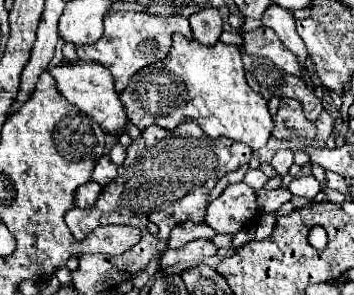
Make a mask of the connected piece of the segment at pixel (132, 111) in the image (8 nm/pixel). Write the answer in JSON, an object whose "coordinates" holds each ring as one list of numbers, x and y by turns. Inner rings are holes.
{"coordinates":[[174,34,174,46,164,60,138,70,130,78,128,86,122,90,122,104,126,106,128,120,140,130,150,124,172,130,192,120,206,136,226,136,248,144,252,150,266,146,274,128,268,102,246,82,240,50,224,42,200,46,198,42,186,42,180,34]]}

